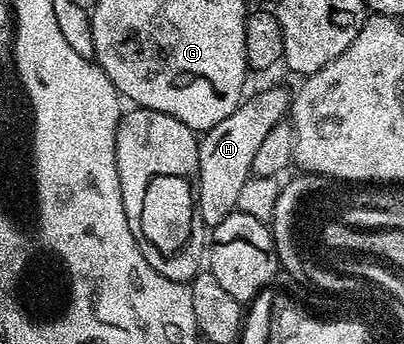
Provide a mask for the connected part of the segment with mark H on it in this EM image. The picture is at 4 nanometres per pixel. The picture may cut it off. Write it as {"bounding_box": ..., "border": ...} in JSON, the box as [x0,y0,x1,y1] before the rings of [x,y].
{"bounding_box":[198,87,290,229],"border":[[[268,87],[257,95],[249,94],[230,113],[230,117],[218,121],[210,130],[203,132],[199,140],[200,192],[198,209],[205,228],[211,229],[221,223],[227,215],[237,210],[238,197],[252,174],[254,156],[258,154],[263,139],[274,129],[274,125],[285,122],[290,111],[290,91],[284,87]]]}

